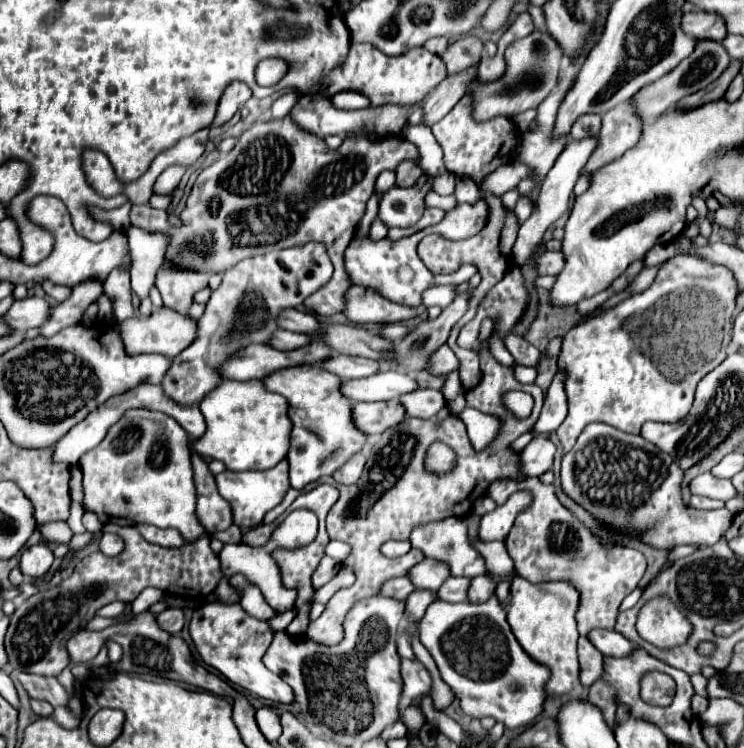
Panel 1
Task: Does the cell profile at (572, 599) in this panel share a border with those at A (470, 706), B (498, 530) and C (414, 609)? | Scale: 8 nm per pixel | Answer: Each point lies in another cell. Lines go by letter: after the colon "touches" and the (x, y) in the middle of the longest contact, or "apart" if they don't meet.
A: touches (526, 651)
B: apart
C: apart

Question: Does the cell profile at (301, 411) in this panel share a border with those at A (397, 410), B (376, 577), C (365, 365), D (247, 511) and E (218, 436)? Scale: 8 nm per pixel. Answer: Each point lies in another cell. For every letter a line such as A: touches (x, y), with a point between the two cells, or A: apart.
A: touches (358, 426)
B: touches (324, 476)
C: touches (333, 373)
D: touches (288, 472)
E: touches (288, 412)

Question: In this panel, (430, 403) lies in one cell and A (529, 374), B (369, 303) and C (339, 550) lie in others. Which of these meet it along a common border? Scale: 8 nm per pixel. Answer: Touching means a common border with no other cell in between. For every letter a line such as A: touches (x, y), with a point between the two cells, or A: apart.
A: apart
B: apart
C: apart

